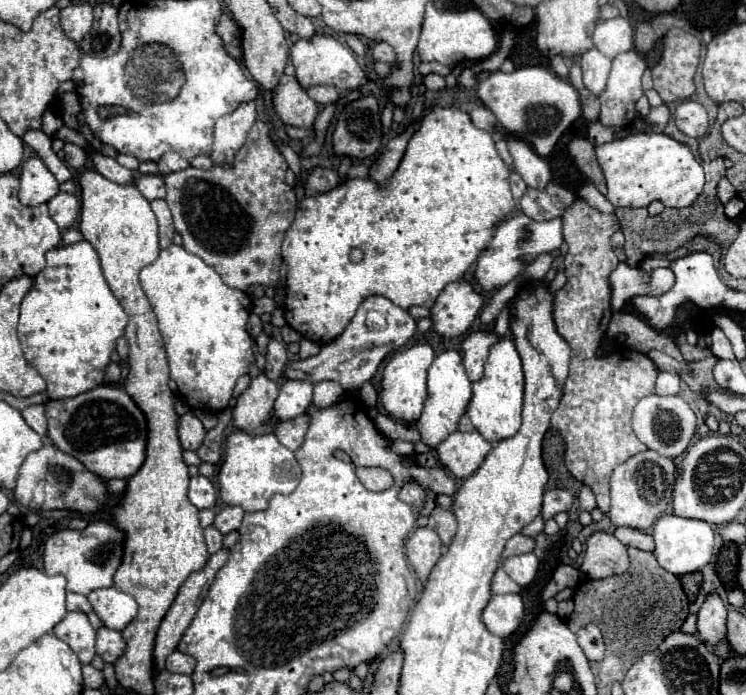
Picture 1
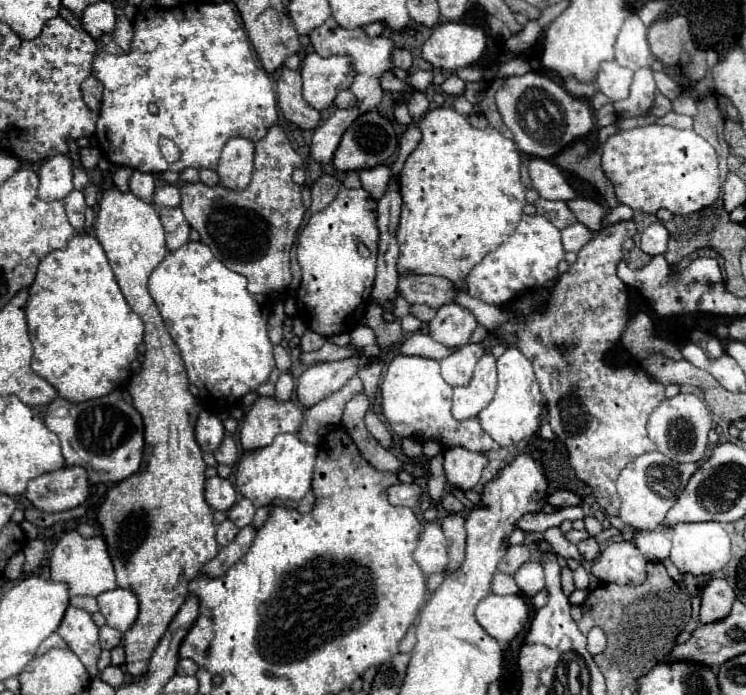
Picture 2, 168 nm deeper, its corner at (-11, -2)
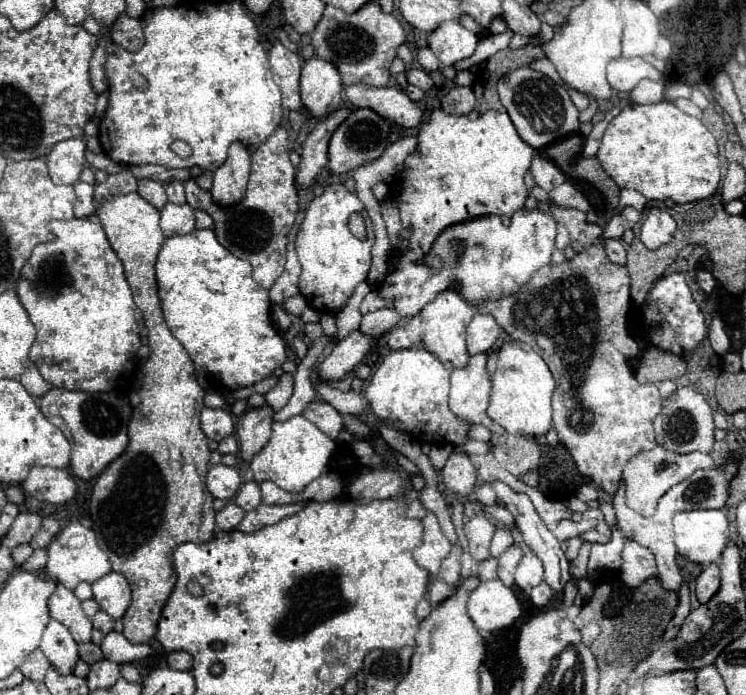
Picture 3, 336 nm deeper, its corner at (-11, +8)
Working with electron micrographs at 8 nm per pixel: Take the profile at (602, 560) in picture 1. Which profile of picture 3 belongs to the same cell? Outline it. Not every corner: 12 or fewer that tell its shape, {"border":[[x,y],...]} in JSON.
{"border":[[625,540],[619,574],[639,586],[655,574],[651,552]]}

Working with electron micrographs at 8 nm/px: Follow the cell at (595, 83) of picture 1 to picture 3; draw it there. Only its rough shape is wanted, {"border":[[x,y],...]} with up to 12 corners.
{"border":[[643,58],[607,64],[615,92],[633,90],[643,78],[661,74]]}

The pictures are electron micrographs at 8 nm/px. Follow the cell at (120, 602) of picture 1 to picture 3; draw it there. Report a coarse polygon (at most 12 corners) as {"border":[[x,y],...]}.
{"border":[[109,572],[93,584],[95,600],[115,620],[131,604],[125,576]]}

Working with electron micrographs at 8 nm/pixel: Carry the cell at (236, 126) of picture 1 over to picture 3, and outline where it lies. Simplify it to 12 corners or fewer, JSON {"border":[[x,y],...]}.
{"border":[[241,140],[213,172],[211,194],[219,204],[243,198],[251,154]]}

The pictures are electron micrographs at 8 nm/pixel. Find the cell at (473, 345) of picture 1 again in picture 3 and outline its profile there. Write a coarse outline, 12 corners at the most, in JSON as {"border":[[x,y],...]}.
{"border":[[489,354],[451,372],[449,408],[471,424],[503,432],[487,416]]}

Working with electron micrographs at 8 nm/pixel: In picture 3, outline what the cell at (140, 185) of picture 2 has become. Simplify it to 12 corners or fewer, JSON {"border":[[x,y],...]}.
{"border":[[139,178],[137,192],[157,208],[167,202],[163,184]]}

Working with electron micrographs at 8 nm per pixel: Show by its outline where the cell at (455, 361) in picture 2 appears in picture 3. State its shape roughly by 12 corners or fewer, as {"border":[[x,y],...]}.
{"border":[[491,316],[467,326],[467,354],[487,352],[499,336]]}

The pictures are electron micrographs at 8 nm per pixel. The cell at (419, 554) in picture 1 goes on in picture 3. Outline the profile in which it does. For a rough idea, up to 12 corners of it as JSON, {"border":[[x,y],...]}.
{"border":[[433,512],[423,518],[423,540],[413,558],[437,576],[451,550]]}

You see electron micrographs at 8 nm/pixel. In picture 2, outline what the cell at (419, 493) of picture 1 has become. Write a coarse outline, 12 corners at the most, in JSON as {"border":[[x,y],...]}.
{"border":[[393,484],[389,504],[413,508],[421,500],[417,484]]}

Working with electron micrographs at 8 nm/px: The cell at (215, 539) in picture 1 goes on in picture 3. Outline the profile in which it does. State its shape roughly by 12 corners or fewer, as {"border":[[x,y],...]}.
{"border":[[235,504],[217,512],[217,526],[223,532],[237,528],[245,512]]}

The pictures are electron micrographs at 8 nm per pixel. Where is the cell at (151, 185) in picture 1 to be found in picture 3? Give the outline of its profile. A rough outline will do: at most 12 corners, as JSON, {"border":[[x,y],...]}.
{"border":[[179,180],[165,184],[169,202],[185,202],[183,184]]}

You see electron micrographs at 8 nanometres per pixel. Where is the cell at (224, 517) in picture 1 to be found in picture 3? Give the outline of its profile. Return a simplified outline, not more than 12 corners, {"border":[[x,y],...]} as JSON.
{"border":[[245,482],[233,502],[243,512],[261,504],[259,484]]}

